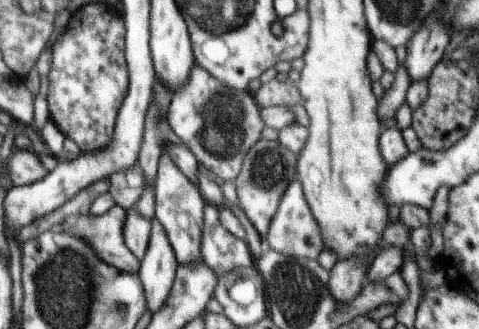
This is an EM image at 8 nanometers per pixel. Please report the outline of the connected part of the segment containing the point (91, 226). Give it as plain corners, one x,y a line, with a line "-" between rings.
115,205
113,208
102,215
92,215
91,213
80,214
76,220
64,221
58,229
62,229
75,237
82,237
92,249
98,253
99,259
115,266
119,271
137,273
140,268
140,260
126,246
125,236
123,235
123,226
127,219
127,212
121,206

